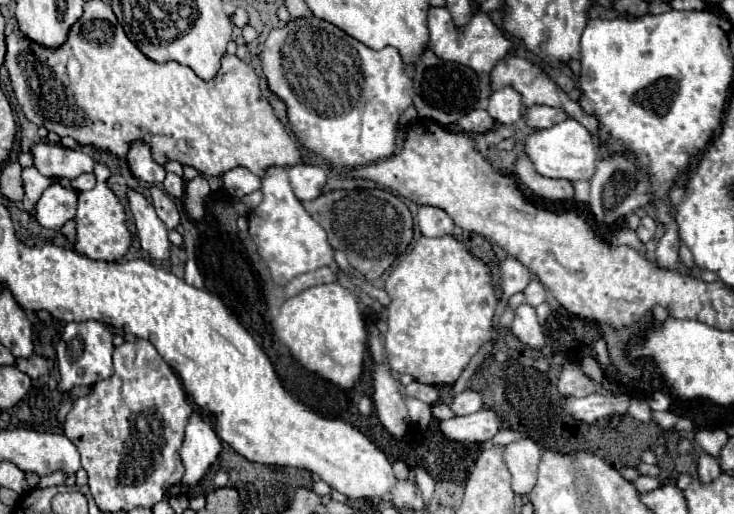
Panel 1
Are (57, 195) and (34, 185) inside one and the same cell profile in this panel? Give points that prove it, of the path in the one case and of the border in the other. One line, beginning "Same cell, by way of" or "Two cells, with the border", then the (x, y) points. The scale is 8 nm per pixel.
Two cells, with the border (32, 216), (34, 214), (34, 205), (40, 198), (40, 195), (56, 181)

